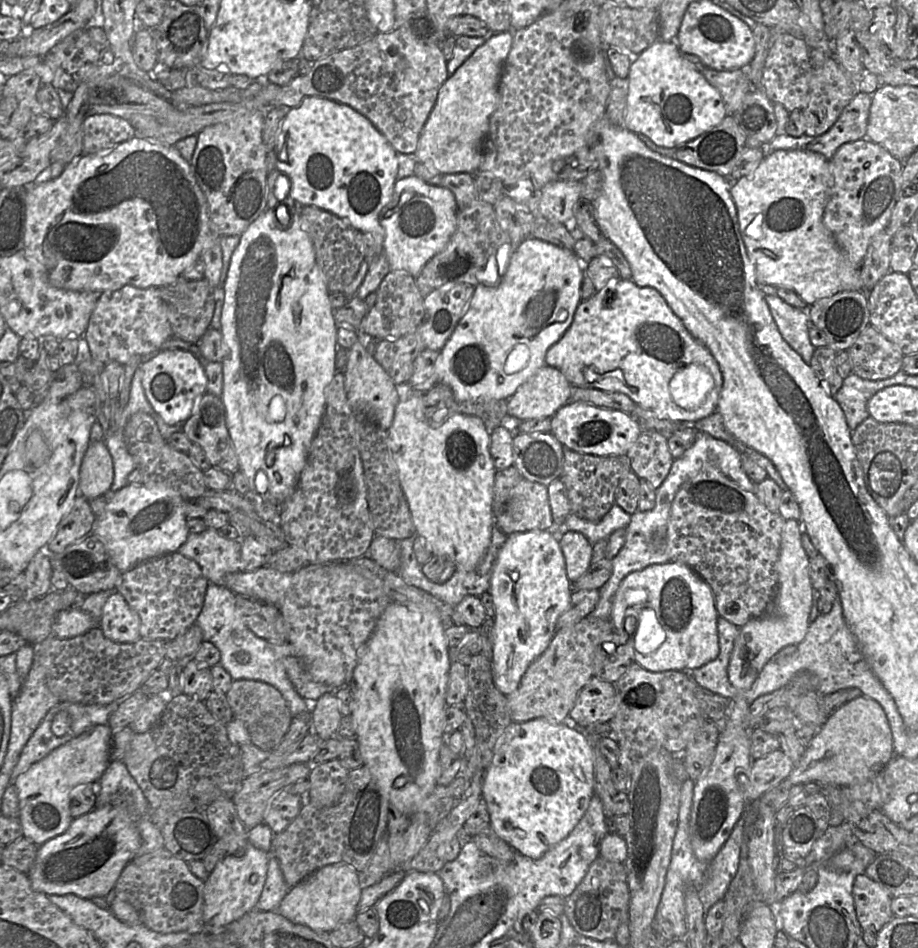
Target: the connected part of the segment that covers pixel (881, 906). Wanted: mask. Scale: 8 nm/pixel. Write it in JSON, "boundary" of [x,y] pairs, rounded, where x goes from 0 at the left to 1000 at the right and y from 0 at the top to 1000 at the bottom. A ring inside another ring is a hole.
{"boundary":[[[942,921],[931,925],[929,947],[934,969],[939,981],[958,983],[973,967],[972,945]]]}

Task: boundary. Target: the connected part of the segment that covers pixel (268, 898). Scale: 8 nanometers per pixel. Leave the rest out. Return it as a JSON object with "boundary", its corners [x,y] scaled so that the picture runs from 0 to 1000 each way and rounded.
{"boundary":[[[294,902],[290,929],[278,959],[302,961],[315,939],[303,907]]]}

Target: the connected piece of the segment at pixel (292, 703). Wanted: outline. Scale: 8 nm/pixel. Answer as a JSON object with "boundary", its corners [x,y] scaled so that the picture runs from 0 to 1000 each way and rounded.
{"boundary":[[[228,615],[220,643],[214,654],[222,676],[232,678],[239,685],[240,701],[249,709],[254,717],[279,717],[296,723],[312,738],[319,756],[339,753],[340,744],[324,731],[296,680],[279,671],[267,658],[257,638],[257,629],[246,618]]]}

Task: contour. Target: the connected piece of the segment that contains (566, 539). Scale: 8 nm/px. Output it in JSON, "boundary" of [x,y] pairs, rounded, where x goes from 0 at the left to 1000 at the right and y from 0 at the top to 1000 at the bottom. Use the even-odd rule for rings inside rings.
{"boundary":[[[618,560],[609,564],[620,612],[629,613],[645,595],[646,575],[633,562]]]}

